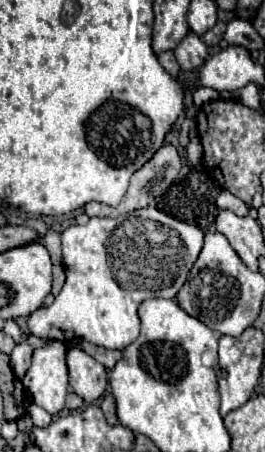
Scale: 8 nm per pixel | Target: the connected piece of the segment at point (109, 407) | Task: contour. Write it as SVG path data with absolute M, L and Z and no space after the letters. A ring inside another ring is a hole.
M108 394L108 396L104 396L104 400L100 402L100 408L102 408L102 412L104 412L104 416L106 416L106 420L114 426L114 424L118 424L118 418L116 418L116 404L114 404L114 398Z

